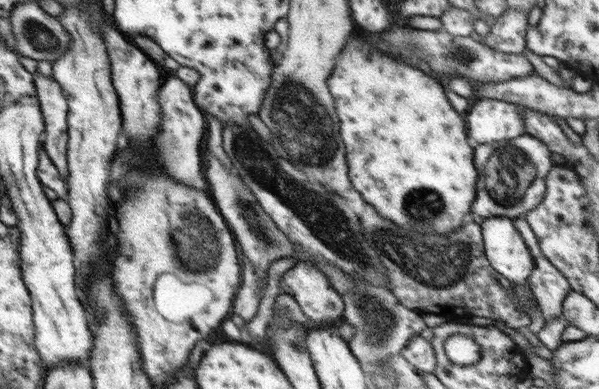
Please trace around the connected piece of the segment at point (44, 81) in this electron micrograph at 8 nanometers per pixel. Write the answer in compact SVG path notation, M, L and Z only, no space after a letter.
M37 72L34 84L45 122L42 145L65 180L69 173L67 161L68 101L59 82L53 77L47 78Z

